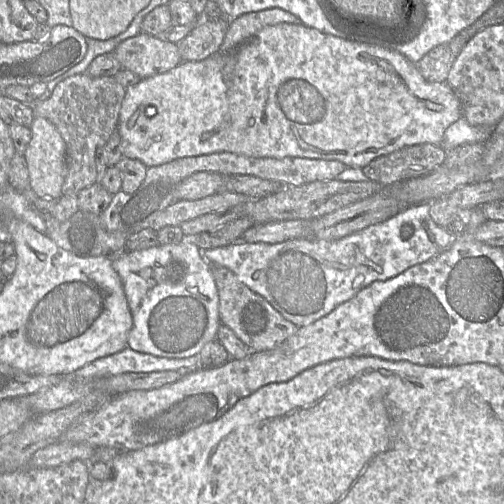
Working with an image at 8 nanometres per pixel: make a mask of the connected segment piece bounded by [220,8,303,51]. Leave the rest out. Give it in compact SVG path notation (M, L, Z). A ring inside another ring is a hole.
M271 8L243 14L229 21L228 30L220 51L228 51L240 42L255 35L266 26L289 23L301 25L303 22L295 15L280 8Z

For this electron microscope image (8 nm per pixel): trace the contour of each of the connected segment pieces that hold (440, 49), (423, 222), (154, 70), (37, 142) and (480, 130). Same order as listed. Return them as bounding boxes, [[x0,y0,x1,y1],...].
[[415,43,457,82],[202,202,458,328],[113,32,182,79],[24,116,67,200],[442,117,494,151]]

